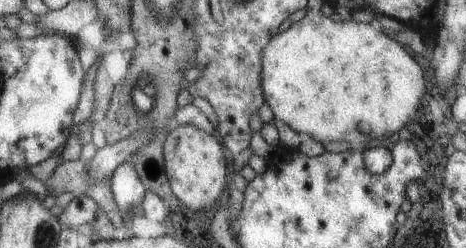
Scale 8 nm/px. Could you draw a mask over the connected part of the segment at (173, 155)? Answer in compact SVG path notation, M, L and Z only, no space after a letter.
M180 126L173 128L163 144L163 159L165 160L165 171L168 177L171 193L179 200L180 204L188 212L199 212L205 210L207 205L213 206L219 200L219 194L225 186L225 154L221 144L205 134L203 130L198 130L193 126Z

